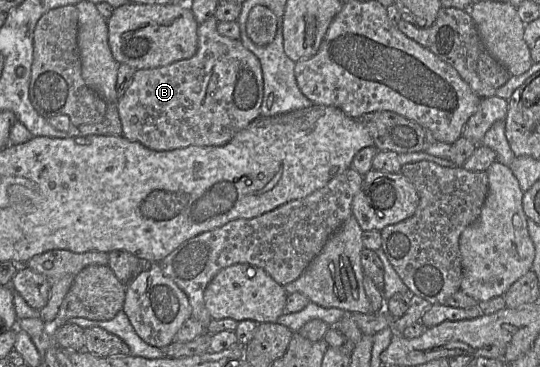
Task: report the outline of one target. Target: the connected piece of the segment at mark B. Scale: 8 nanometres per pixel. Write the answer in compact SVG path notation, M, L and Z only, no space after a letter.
M212 17L199 24L198 47L191 58L158 68L136 70L131 84L117 101L122 136L155 151L192 145L223 146L261 116L264 81L260 61L239 39L220 35L217 31L218 22Z

